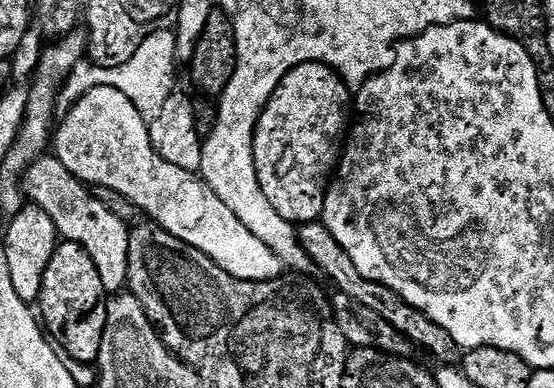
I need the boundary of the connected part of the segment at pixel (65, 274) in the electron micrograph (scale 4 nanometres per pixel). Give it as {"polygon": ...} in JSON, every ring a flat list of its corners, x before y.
{"polygon":[[65,241,57,245,54,256,50,264,46,264,46,272,42,276,38,303,47,337,69,359,72,357,76,362,92,363,99,359,108,303,102,276,98,276,98,268,94,268,94,260,90,260,90,252,86,252,86,248]]}

